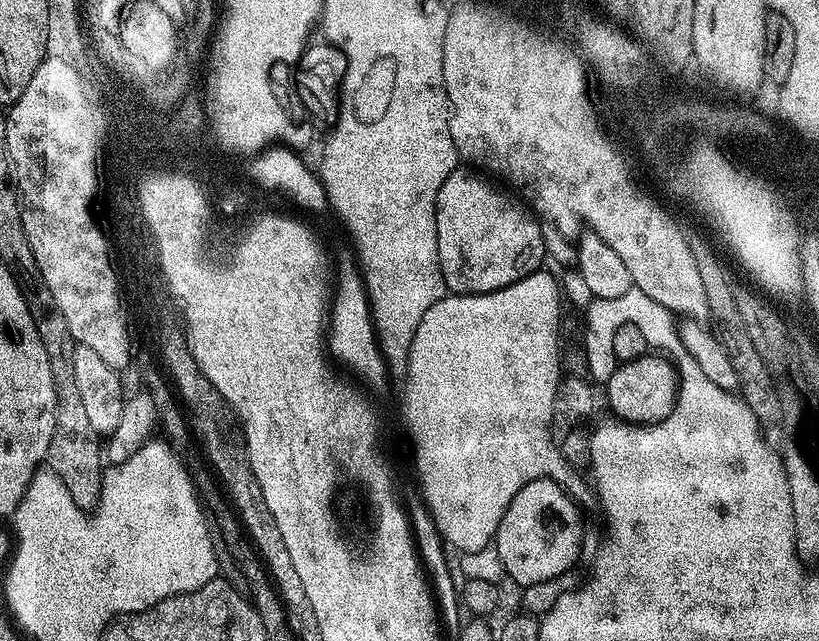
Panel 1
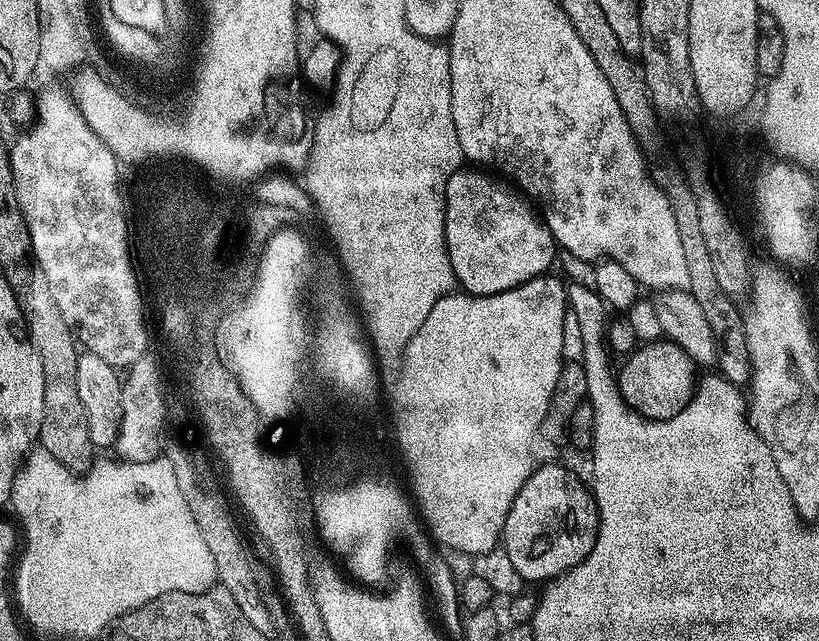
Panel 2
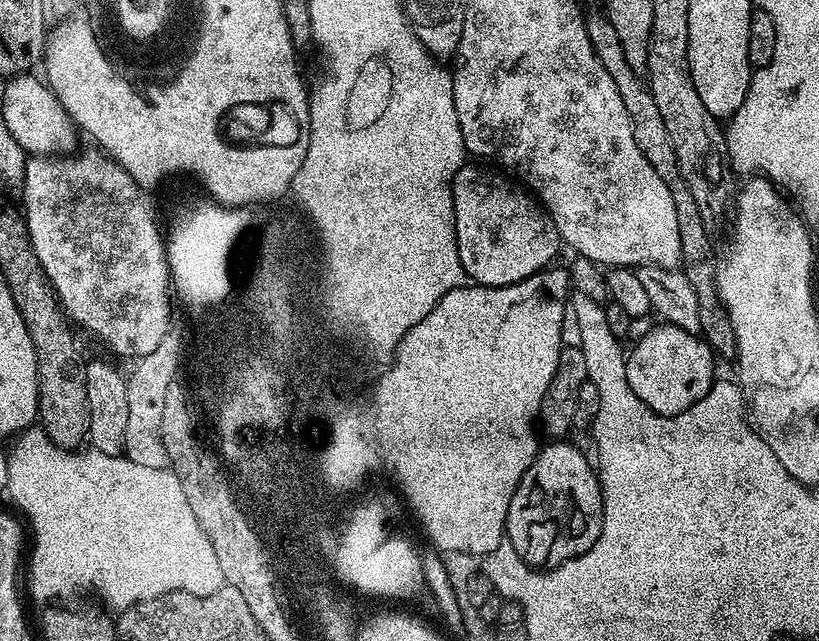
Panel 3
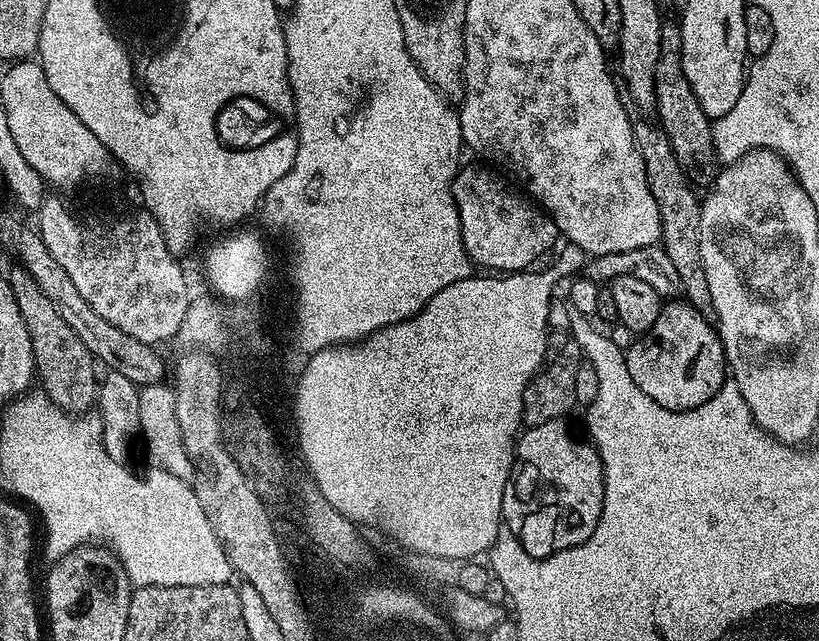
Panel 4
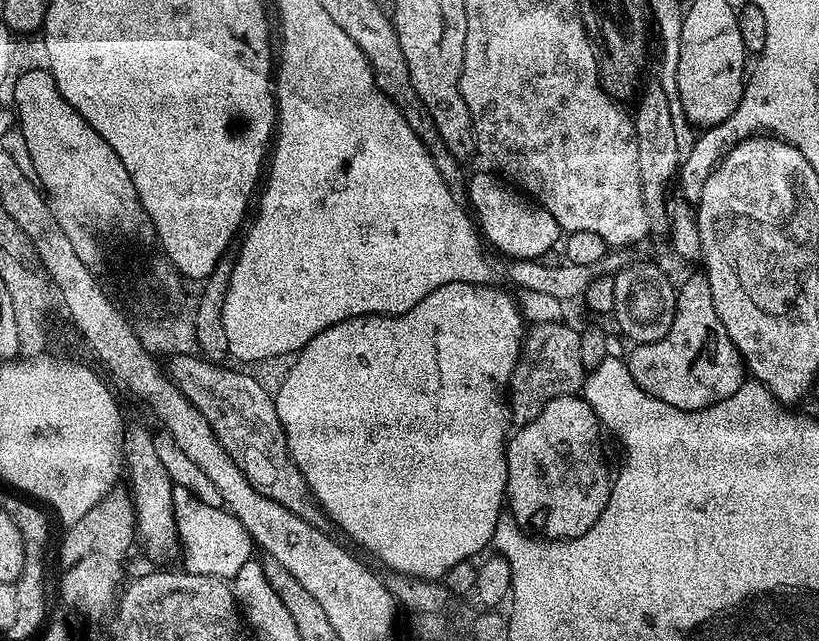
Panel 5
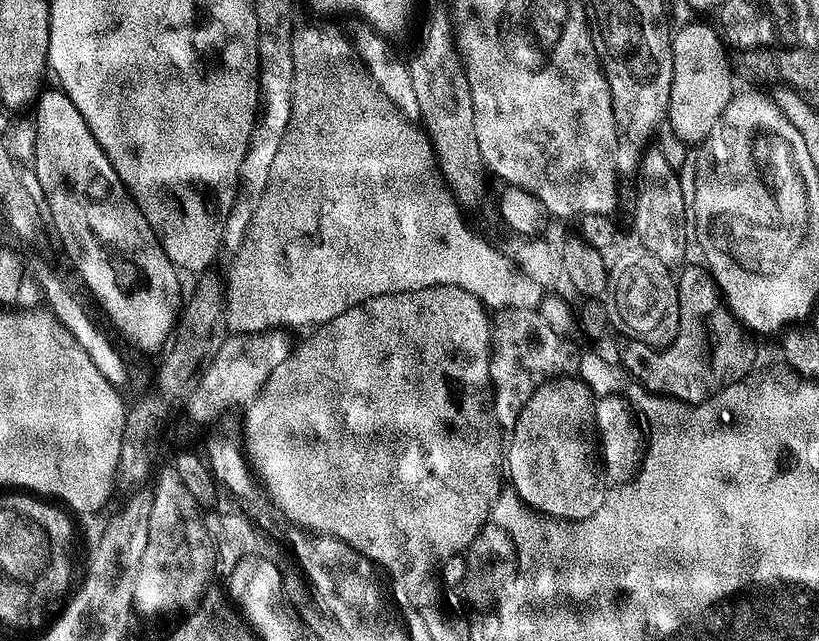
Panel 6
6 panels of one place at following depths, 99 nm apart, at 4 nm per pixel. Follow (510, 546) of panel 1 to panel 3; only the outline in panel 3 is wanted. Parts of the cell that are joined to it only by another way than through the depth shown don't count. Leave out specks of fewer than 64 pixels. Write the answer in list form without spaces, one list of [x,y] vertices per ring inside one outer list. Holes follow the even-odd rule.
[[[564,438],[553,439],[550,444],[537,451],[535,460],[526,470],[524,477],[514,490],[514,498],[510,498],[510,510],[504,523],[506,539],[518,550],[518,554],[531,568],[547,570],[556,568],[575,556],[586,554],[590,546],[600,536],[604,521],[604,499],[600,489],[600,478],[593,461],[584,457],[580,448],[567,444]]]

